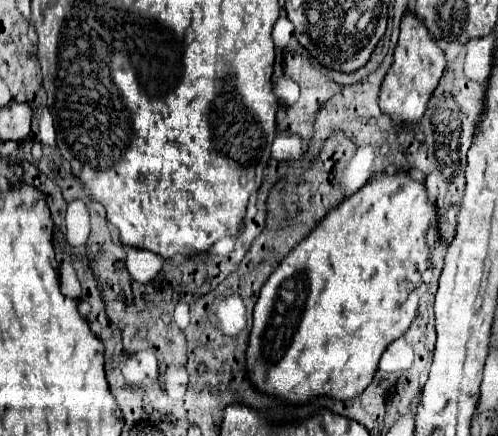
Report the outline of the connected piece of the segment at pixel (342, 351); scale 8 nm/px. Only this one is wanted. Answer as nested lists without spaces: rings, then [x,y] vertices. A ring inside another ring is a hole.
[[[397,171],[393,175],[389,173],[377,173],[369,183],[365,183],[357,193],[345,197],[337,207],[333,207],[317,225],[309,231],[291,251],[287,257],[281,259],[277,269],[269,275],[267,283],[261,289],[261,295],[257,299],[257,305],[253,309],[253,329],[249,337],[247,347],[247,371],[251,375],[253,385],[263,393],[273,393],[289,399],[291,403],[305,403],[311,397],[317,395],[331,395],[337,399],[351,399],[357,397],[375,377],[377,365],[381,359],[381,353],[389,343],[393,343],[397,337],[401,337],[411,321],[415,319],[415,311],[419,305],[419,297],[413,297],[415,291],[423,285],[421,275],[429,267],[429,257],[439,239],[439,207],[429,201],[429,193],[425,187],[425,181],[411,179],[409,171]]]

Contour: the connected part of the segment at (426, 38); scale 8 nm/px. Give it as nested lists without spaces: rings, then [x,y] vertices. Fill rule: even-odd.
[[[405,11],[401,19],[399,41],[393,53],[393,63],[381,85],[381,95],[379,95],[381,111],[387,113],[395,123],[401,123],[401,121],[417,123],[423,117],[427,101],[443,75],[445,63],[447,59],[443,49],[439,49],[437,41],[429,35],[425,25],[415,17],[415,13]]]

